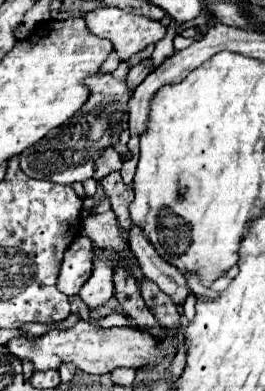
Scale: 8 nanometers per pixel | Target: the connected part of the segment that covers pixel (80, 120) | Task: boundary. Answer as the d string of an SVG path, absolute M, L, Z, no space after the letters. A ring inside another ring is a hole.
M95 74L85 80L85 86L89 88L89 100L83 104L83 108L69 122L61 124L41 142L29 146L19 154L19 168L27 176L35 180L49 180L55 184L83 182L93 176L95 160L103 154L103 150L113 146L119 140L119 134L127 128L127 104L131 98L127 82L115 80L111 74ZM63 172L67 178L63 178Z

